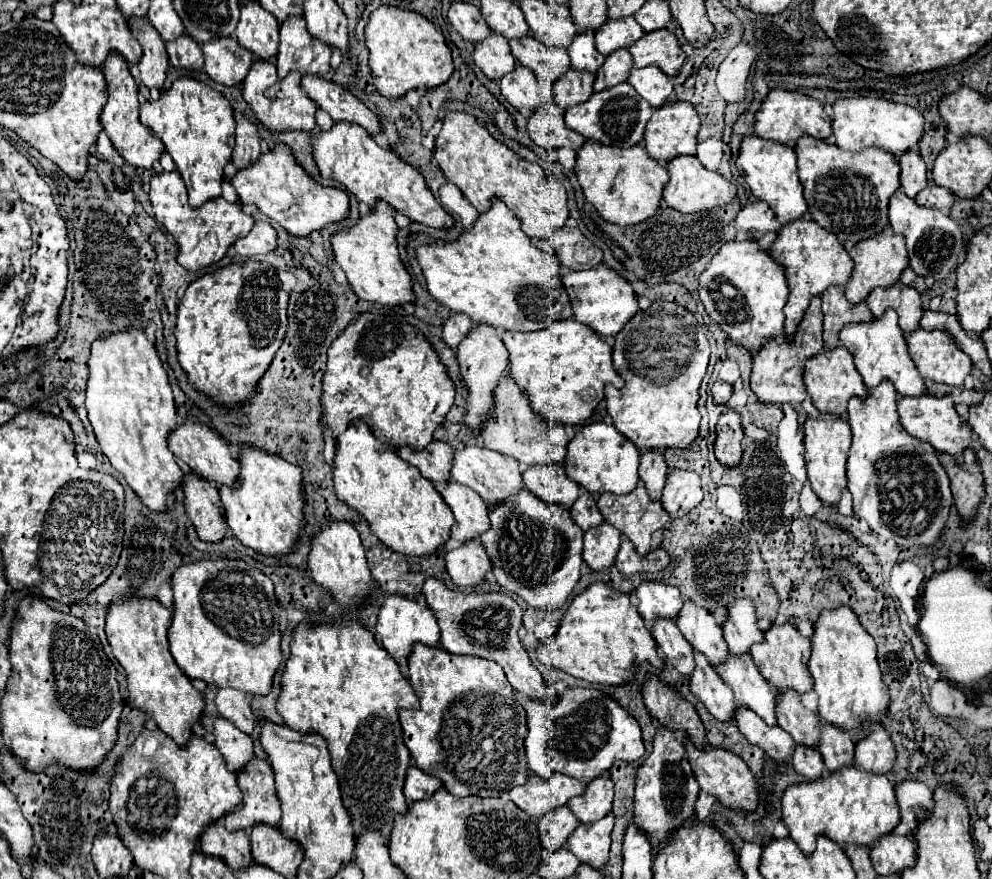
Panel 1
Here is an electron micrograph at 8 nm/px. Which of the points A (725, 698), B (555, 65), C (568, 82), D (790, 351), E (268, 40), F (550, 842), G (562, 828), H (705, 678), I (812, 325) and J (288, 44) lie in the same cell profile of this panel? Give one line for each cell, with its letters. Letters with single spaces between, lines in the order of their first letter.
A H
B
C
D I
E
F G
J

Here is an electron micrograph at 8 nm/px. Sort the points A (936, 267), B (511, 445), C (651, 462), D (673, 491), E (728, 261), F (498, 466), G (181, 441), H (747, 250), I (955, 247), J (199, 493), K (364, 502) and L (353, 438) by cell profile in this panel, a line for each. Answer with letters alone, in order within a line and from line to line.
A I
B
C
D
E H
F
G
J
K L

